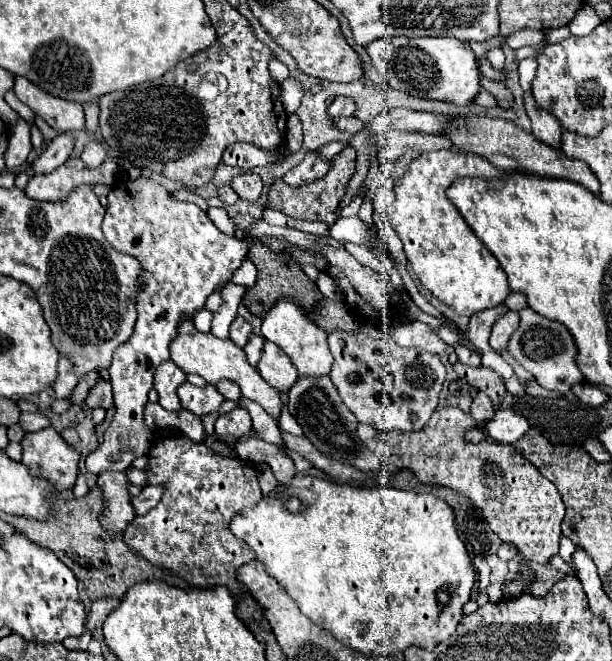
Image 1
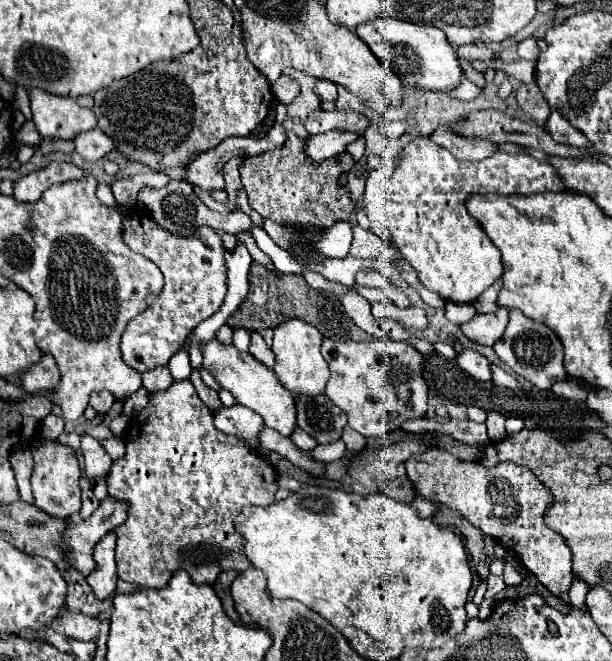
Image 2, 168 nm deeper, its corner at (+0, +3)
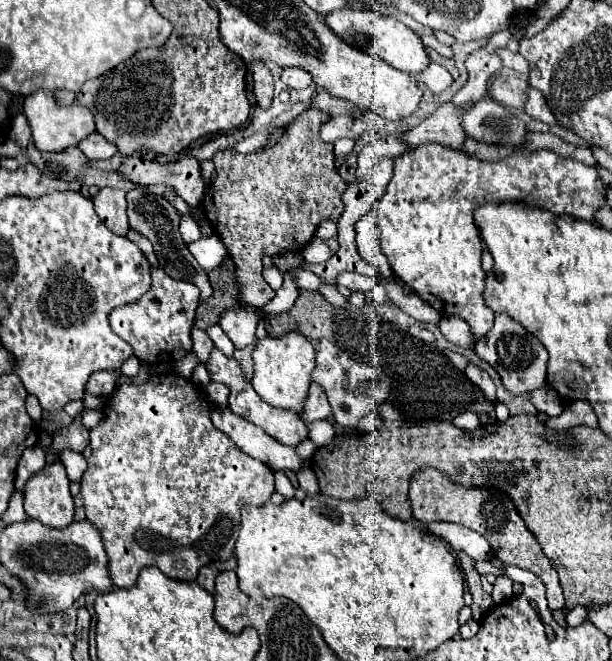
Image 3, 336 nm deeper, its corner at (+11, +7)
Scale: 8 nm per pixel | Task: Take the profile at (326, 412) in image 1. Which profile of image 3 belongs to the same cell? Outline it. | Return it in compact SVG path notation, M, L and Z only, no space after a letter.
M312 383L308 399L306 399L302 421L312 423L316 419L326 419L328 415L332 415L332 409L330 409L330 403L326 399L326 393L324 393L324 389L320 389L320 385Z

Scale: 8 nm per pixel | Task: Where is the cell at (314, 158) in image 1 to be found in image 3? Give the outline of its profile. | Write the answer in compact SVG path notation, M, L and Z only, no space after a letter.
M340 115L340 117L332 117L328 123L322 125L320 137L326 143L334 143L336 139L342 139L342 137L360 139L364 131L366 131L364 119L354 119L352 115Z

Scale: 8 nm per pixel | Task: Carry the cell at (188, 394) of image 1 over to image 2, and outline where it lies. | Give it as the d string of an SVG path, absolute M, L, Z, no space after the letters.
M183 379L173 382L163 393L151 393L149 405L133 415L125 439L125 459L113 463L107 479L108 495L129 503L127 521L115 529L119 579L143 587L163 587L173 573L185 569L195 583L213 585L223 571L251 567L243 551L243 537L235 531L233 519L247 505L267 507L275 501L277 473L237 437L215 429L213 411L199 399L193 383Z

